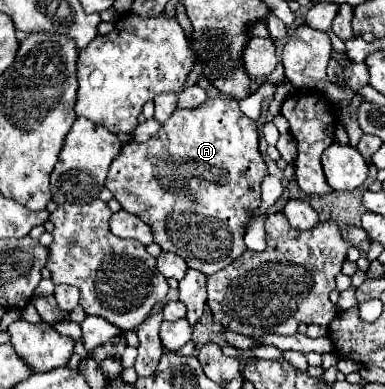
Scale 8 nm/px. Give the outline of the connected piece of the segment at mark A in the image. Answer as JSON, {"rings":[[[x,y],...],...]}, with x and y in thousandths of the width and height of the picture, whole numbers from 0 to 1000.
{"rings":[[[543,252],[496,283],[460,278],[423,319],[408,355],[392,355],[377,370],[345,365],[314,380],[314,396],[283,432],[273,478],[319,540],[345,540],[351,555],[397,586],[403,622],[423,643],[465,653],[491,689],[548,710],[636,648],[636,571],[678,524],[678,463],[694,447],[694,427],[668,386],[668,355],[662,308],[642,303],[621,283],[616,257]]]}

